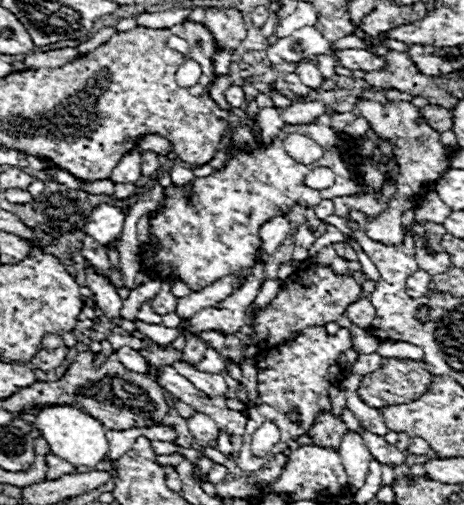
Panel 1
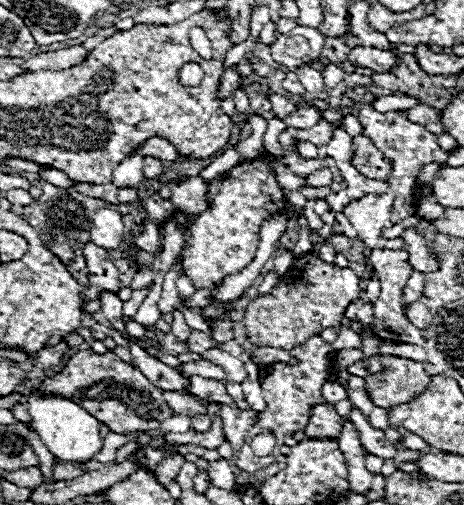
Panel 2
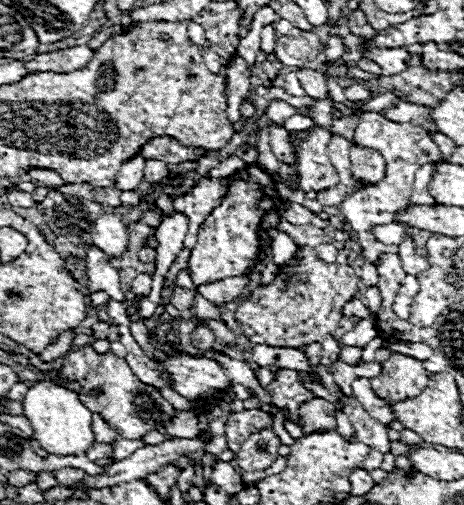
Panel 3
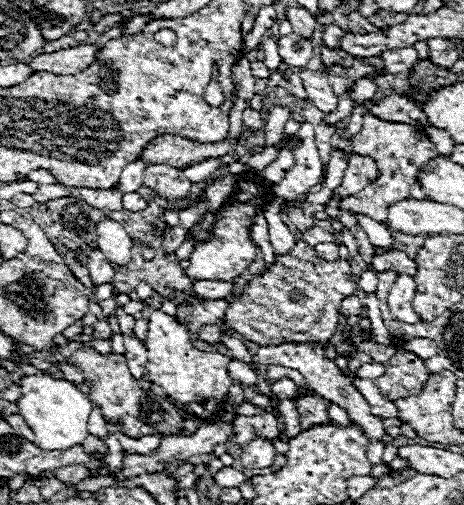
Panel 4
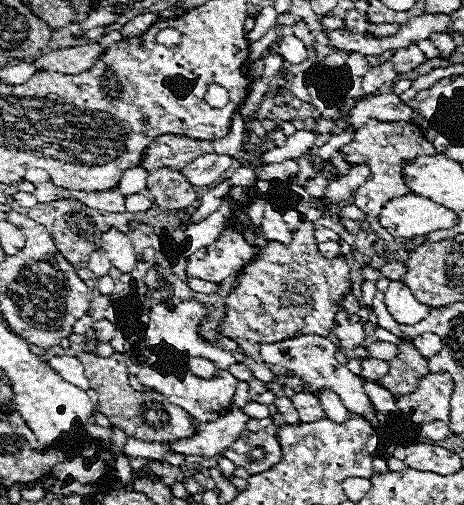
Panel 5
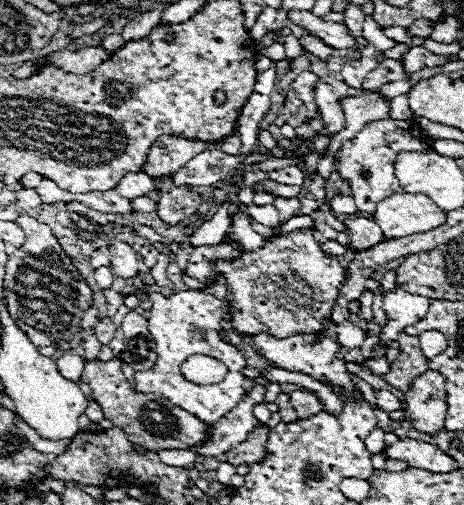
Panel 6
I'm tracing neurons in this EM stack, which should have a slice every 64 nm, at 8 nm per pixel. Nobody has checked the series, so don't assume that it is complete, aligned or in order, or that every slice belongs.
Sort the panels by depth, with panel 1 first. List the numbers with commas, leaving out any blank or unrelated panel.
1, 2, 3, 4, 5, 6

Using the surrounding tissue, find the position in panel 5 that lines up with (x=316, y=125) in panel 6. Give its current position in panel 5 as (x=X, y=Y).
(x=316, y=125)

